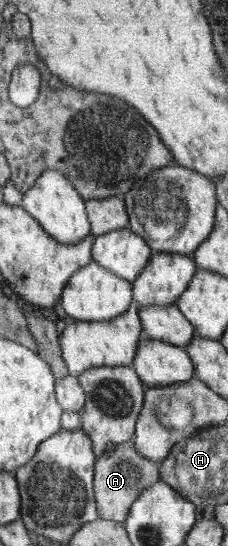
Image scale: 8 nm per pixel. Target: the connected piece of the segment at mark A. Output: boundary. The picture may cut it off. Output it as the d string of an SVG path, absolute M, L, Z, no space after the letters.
M135 438L115 445L113 449L100 455L96 461L94 476L94 489L100 518L125 522L131 512L131 507L142 496L144 490L160 481L160 465L139 452Z

